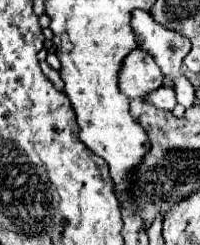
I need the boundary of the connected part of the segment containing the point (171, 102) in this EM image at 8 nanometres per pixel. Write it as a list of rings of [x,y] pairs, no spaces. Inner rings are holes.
[[[159,87],[159,89],[155,89],[155,93],[151,91],[147,95],[147,103],[155,105],[157,109],[165,109],[165,111],[171,111],[177,105],[175,93],[173,93],[171,87]]]

